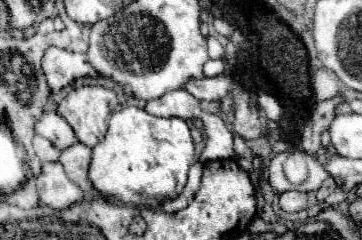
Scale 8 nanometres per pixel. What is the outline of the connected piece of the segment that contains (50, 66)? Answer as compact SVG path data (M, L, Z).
M47 48L41 60L41 68L51 90L61 90L75 78L99 76L87 62L85 54L75 54L63 48Z

